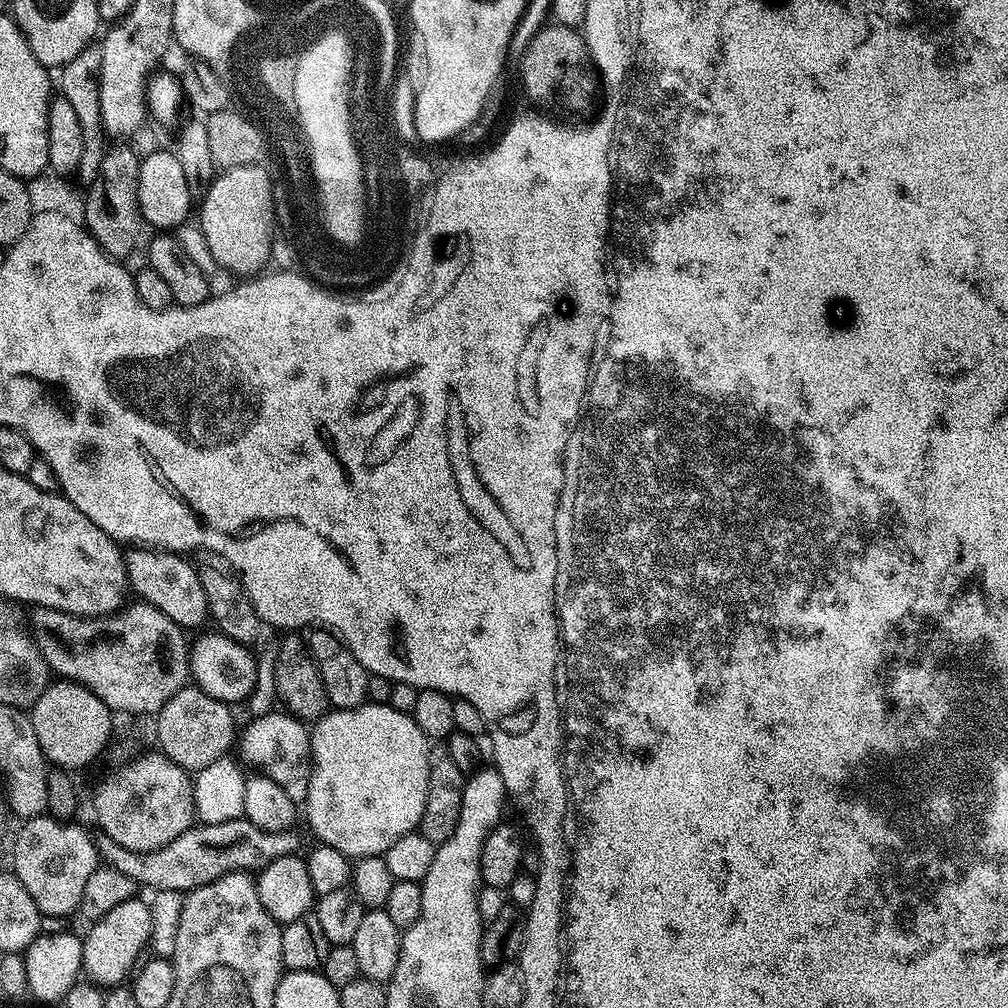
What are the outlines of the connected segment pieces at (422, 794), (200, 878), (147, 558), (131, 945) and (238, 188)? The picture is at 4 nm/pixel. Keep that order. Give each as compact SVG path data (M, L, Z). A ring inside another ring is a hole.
M365 702L358 708L341 708L339 710L329 710L315 721L310 728L310 739L312 742L312 777L310 777L310 790L308 796L304 799L302 812L308 815L308 824L312 827L312 832L317 837L319 843L326 846L334 846L342 854L349 858L359 858L362 856L383 856L402 834L410 834L417 831L420 827L420 819L426 806L428 797L428 762L430 759L430 742L418 730L418 726L412 721L411 715L407 712L394 710L390 705L374 704Z
M246 819L223 820L217 824L197 823L186 829L174 842L166 842L158 850L135 852L118 846L114 838L100 834L95 837L97 857L107 867L134 878L141 889L152 888L157 892L179 892L187 894L195 888L206 886L231 872L259 873L261 868L270 866L274 858L293 855L297 851L296 840L291 831L263 832L254 822Z
M136 546L124 552L124 565L128 571L127 587L137 592L143 603L154 606L166 614L179 628L191 630L209 619L206 594L202 591L200 573L187 564L183 555L157 550L151 546Z
M140 898L122 902L122 906L114 906L114 910L110 910L110 914L95 921L89 928L92 929L89 930L88 936L83 937L83 975L97 986L123 985L136 968L138 954L145 951L150 938L152 919L148 904L140 901Z
M251 164L221 171L208 187L199 208L198 227L205 234L215 263L240 276L236 278L255 277L272 252L272 230L277 227L269 169Z

